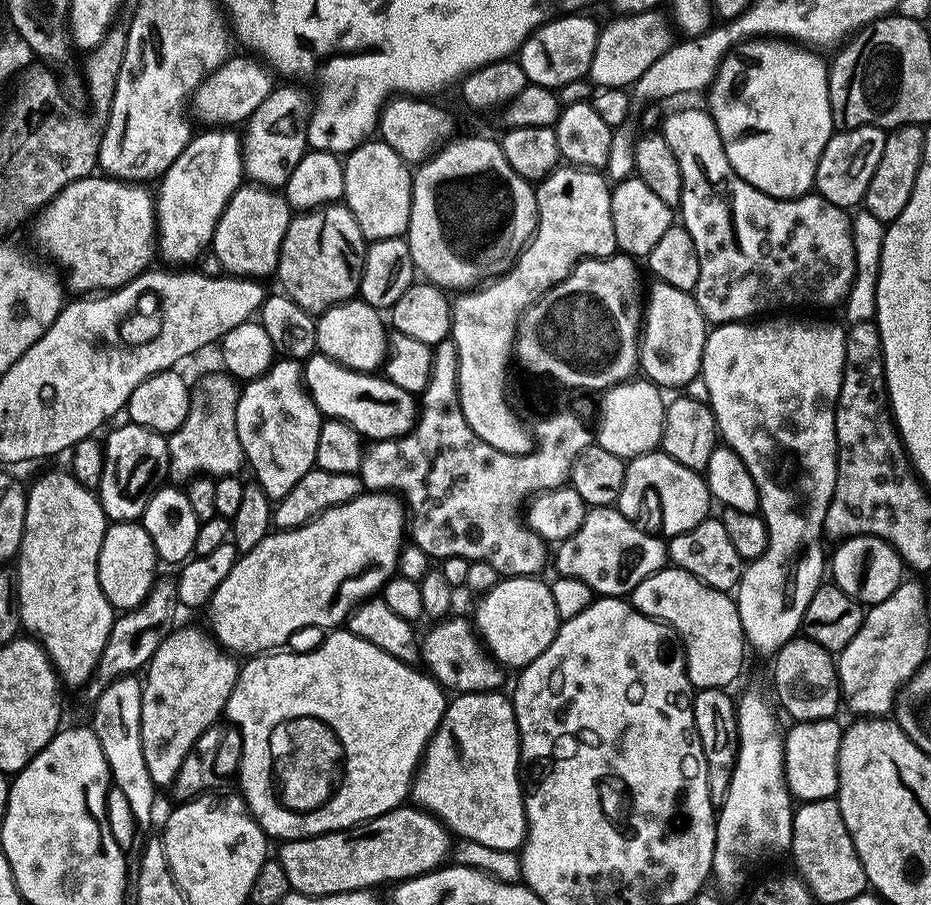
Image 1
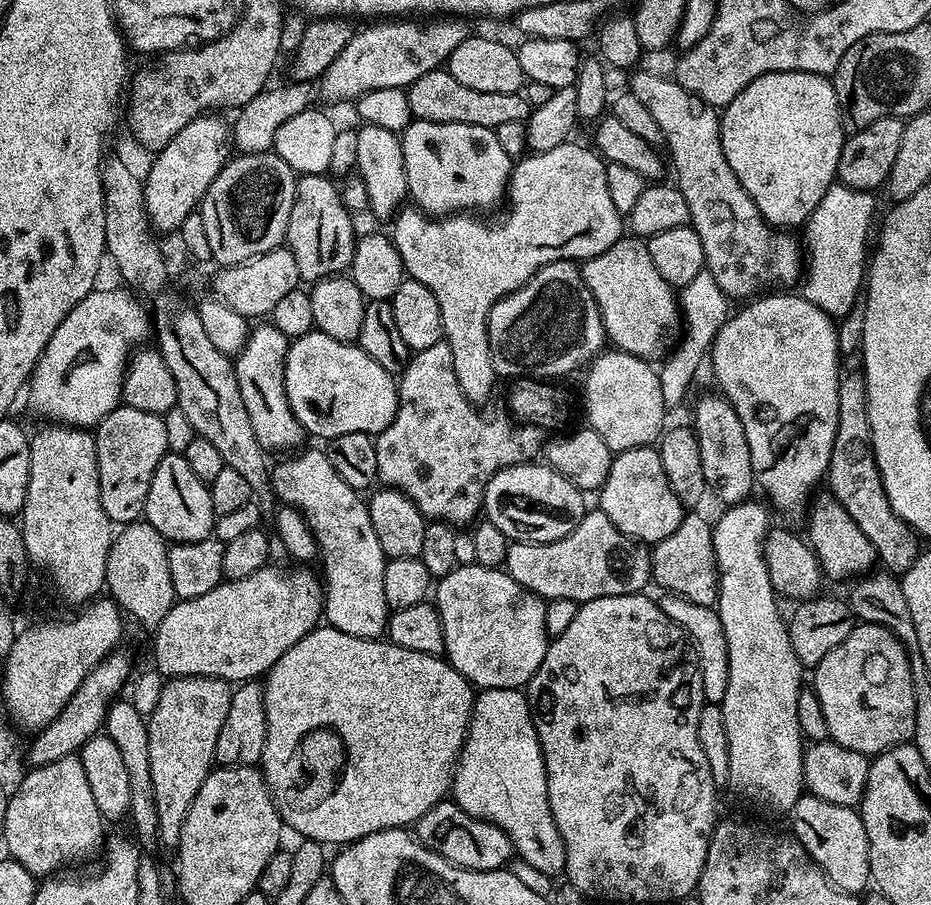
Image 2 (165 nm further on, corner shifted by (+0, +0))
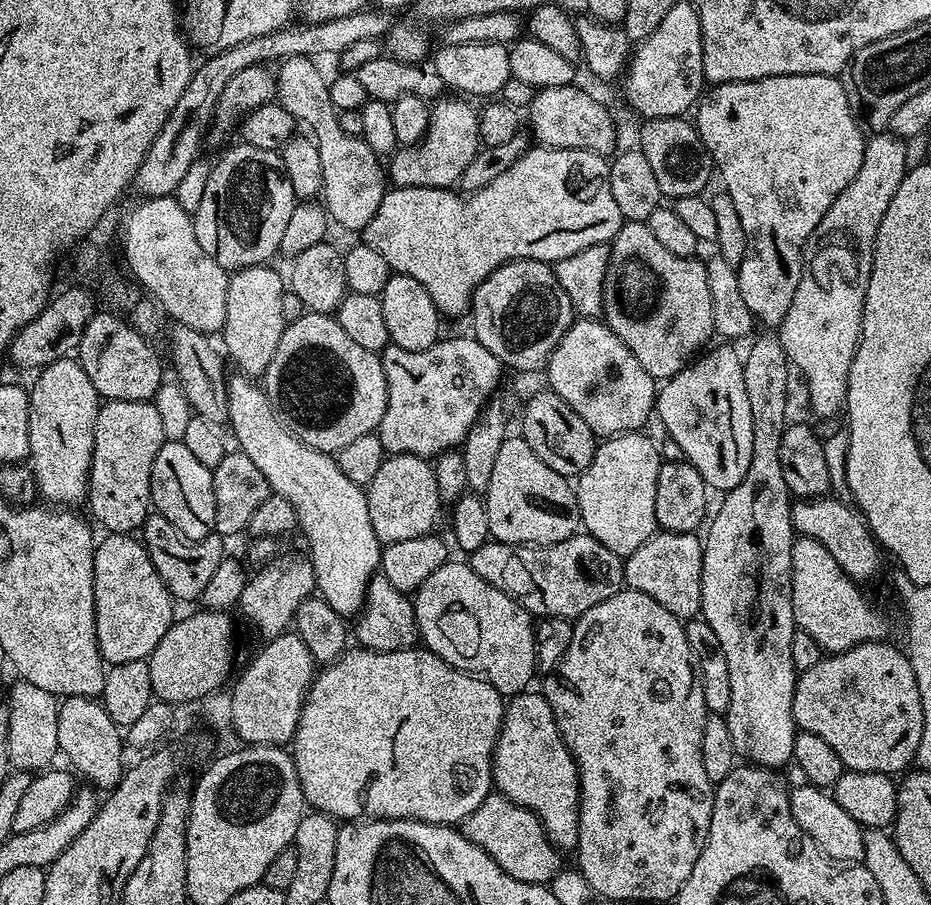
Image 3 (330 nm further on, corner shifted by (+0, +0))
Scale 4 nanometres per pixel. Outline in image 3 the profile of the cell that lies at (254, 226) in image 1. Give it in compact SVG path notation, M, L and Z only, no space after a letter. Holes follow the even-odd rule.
M245 142L234 145L220 161L212 164L209 182L203 191L202 202L198 205L192 225L194 234L198 234L198 242L218 266L225 270L252 268L256 264L267 265L272 255L280 252L282 234L290 223L290 214L294 214L297 206L294 186L290 186L290 178L284 169L284 159L279 151L258 149Z

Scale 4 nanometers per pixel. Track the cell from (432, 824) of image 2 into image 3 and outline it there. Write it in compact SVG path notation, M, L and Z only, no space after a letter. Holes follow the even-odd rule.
M490 794L462 821L462 831L474 846L486 850L510 878L518 878L518 882L551 885L555 876L562 871L560 864L561 849L550 842L542 822L526 806L518 806L518 802L510 802L510 798L499 794Z

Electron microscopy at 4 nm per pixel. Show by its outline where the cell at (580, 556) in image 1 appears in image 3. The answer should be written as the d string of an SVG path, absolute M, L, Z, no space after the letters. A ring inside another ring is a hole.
M577 534L557 544L533 546L530 544L503 544L501 540L489 539L488 543L478 546L478 550L470 553L470 563L475 572L490 586L502 590L507 596L513 596L533 617L562 616L575 618L590 610L590 606L598 606L598 602L606 602L615 592L625 587L624 562L622 557L614 554L614 550L606 550L602 542L593 536Z

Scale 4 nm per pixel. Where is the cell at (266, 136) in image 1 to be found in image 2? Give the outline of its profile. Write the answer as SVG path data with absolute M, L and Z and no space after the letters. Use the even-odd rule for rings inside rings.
M384 18L379 22L372 22L369 28L353 31L350 42L342 49L342 54L330 62L327 70L320 75L318 81L318 96L322 101L329 100L332 104L340 104L343 100L354 102L362 94L370 90L390 90L391 88L407 89L422 74L430 74L436 68L447 65L450 54L458 42L462 42L470 35L469 21L464 18L432 18L421 22L416 18Z

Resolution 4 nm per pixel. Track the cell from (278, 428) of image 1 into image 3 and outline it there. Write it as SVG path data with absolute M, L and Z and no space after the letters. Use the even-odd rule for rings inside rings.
M256 264L252 268L241 268L229 275L222 348L227 359L231 363L233 360L243 375L260 378L270 366L270 358L274 358L274 350L278 350L278 342L286 327L282 314L285 291L285 277L283 280L272 266Z

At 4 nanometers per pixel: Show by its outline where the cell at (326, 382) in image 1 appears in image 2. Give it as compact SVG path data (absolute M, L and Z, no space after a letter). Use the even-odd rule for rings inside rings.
M315 330L295 337L289 343L288 353L286 354L286 398L290 402L290 410L294 410L294 418L298 418L298 422L309 437L321 436L321 441L327 442L338 438L338 434L358 434L359 432L379 434L384 432L386 426L390 426L390 422L396 417L396 407L398 406L397 391L398 384L394 379L393 373L382 370L382 366L378 366L378 362L374 362L374 358L370 358L370 354L366 354L366 350L362 350L359 343L347 344L346 342L338 342L338 338L330 338L330 334L322 334Z

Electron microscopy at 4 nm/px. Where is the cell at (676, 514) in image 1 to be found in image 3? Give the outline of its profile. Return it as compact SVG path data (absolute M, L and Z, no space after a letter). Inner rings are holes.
M643 431L623 432L621 436L609 436L597 443L596 453L586 466L586 470L575 481L576 501L580 511L580 522L583 531L593 536L606 550L614 550L614 554L626 557L634 554L642 542L646 542L658 530L654 514L654 490L658 490L658 470L662 463L662 455L656 444Z

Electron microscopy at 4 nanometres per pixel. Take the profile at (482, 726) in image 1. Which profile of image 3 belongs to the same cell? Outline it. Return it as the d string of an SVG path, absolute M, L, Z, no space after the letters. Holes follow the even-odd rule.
M532 691L517 692L504 705L504 721L492 752L492 783L499 795L510 798L510 802L518 802L518 806L526 806L539 818L552 845L561 850L572 850L578 842L580 829L580 780L576 763L558 730L550 702L539 691Z

